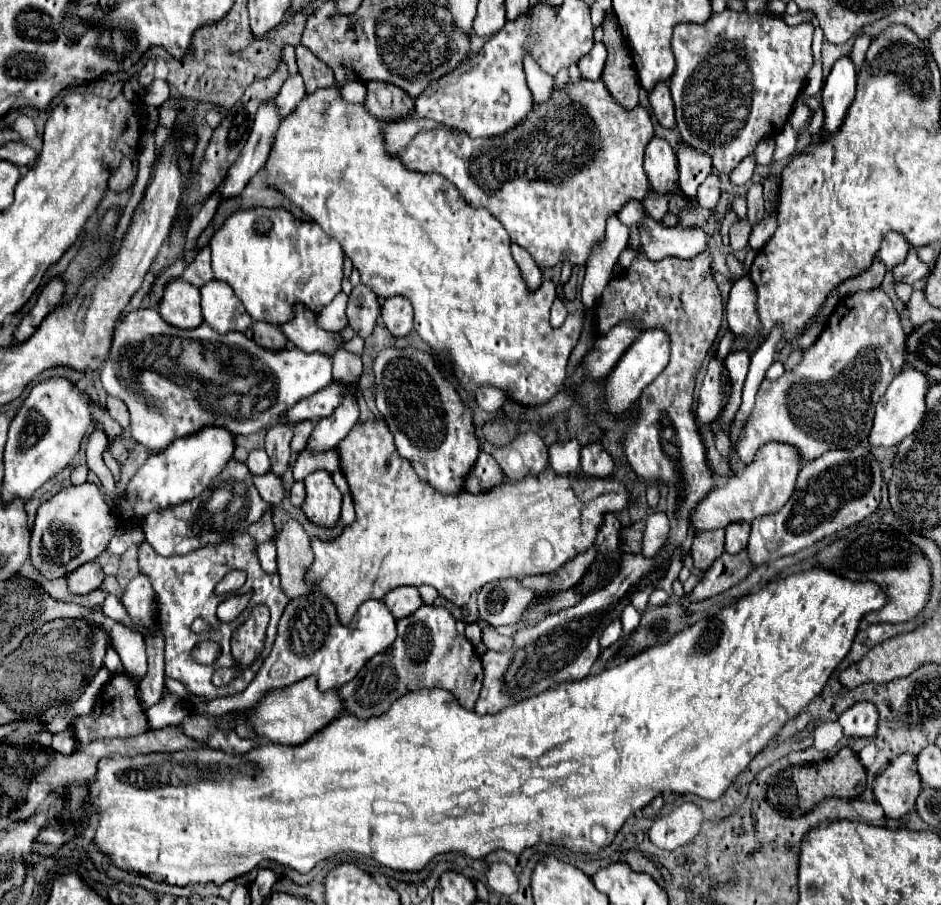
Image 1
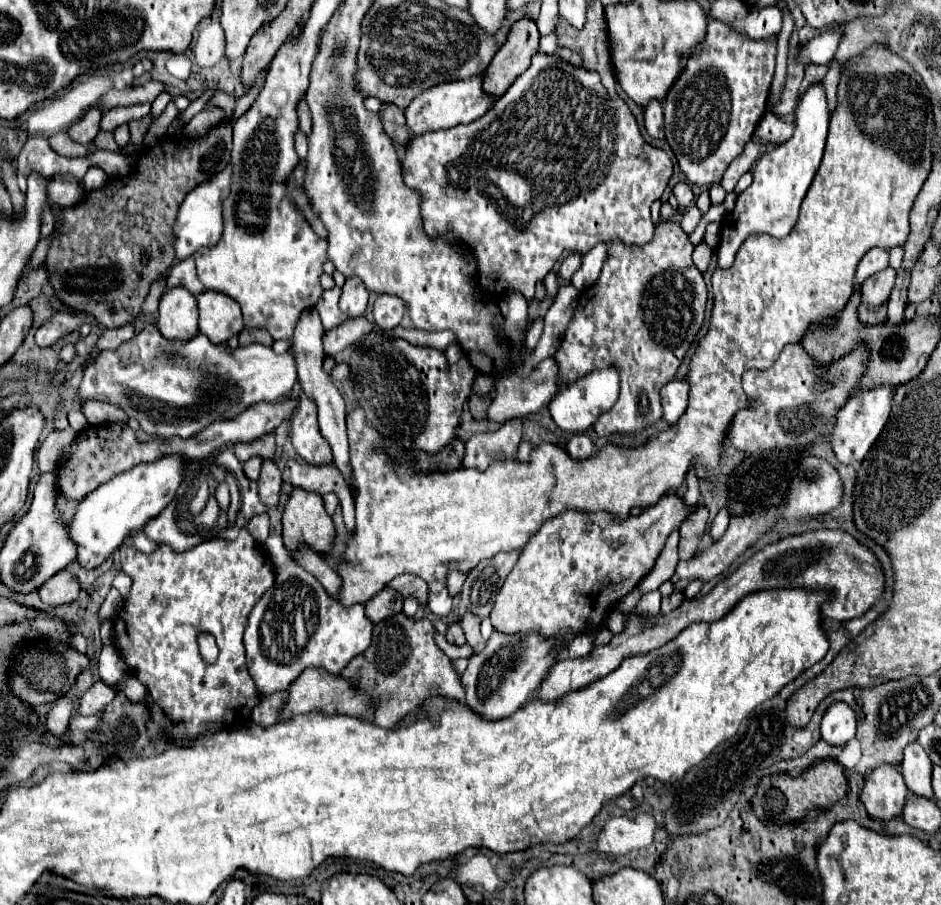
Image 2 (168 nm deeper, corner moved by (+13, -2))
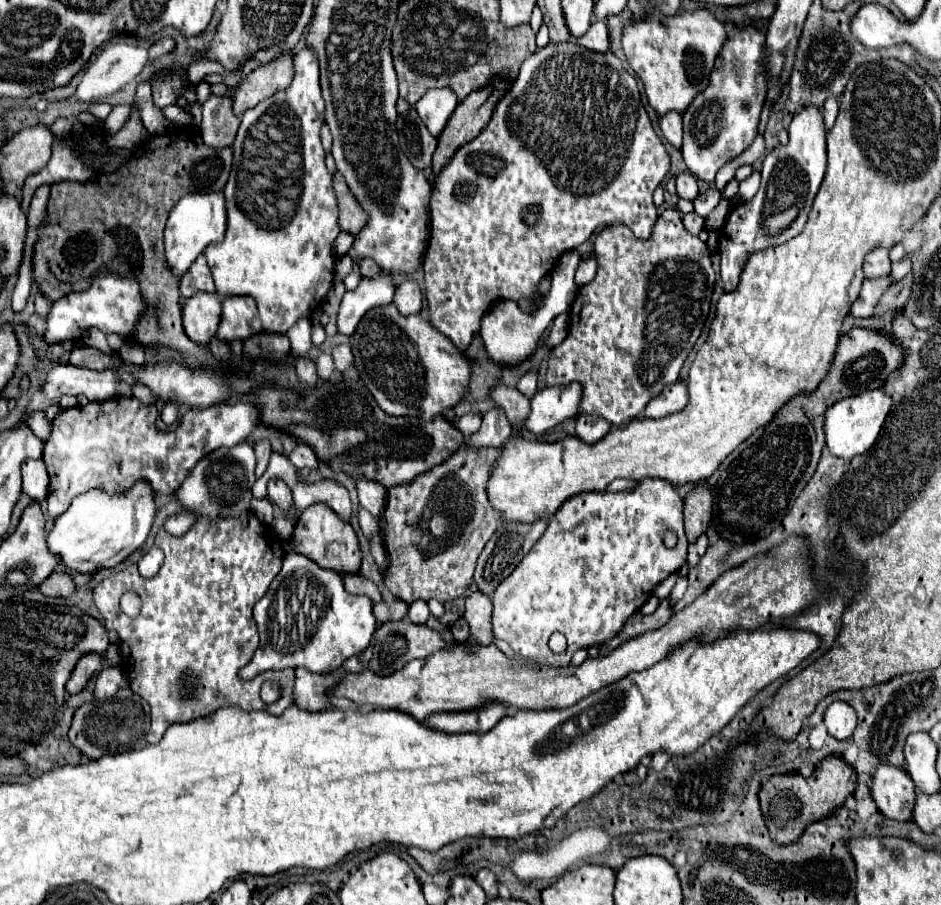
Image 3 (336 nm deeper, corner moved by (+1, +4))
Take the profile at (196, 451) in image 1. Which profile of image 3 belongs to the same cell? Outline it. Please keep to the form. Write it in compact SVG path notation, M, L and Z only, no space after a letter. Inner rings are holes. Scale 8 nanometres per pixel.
M138 480L136 486L128 490L120 490L116 494L104 492L104 488L88 490L86 494L76 496L70 508L56 518L56 524L48 534L48 548L52 554L58 554L62 558L62 564L72 568L74 572L96 572L102 568L112 568L146 542L148 532L156 518L156 510L158 510L156 492L152 492L152 486L148 484L148 480Z

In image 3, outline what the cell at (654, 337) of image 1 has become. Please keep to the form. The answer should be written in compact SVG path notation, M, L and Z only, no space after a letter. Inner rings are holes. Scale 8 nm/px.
M576 382L536 392L532 396L532 410L526 420L526 428L542 434L544 430L558 426L564 420L576 418L580 414L580 392L582 388Z

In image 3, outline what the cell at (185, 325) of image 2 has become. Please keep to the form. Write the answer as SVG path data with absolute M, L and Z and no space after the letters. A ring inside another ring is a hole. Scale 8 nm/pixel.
M196 292L182 306L182 322L190 340L206 344L216 336L216 328L222 316L222 304L218 294Z

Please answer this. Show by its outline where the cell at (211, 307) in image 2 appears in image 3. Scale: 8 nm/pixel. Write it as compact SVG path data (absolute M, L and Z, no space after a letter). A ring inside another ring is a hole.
M226 296L222 298L222 320L218 326L218 338L246 340L248 336L262 332L256 302L252 296Z

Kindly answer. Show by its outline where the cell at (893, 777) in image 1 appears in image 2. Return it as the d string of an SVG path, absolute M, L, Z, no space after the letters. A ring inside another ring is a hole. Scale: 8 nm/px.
M878 766L866 776L860 800L868 814L876 820L890 820L900 816L908 788L896 766Z

